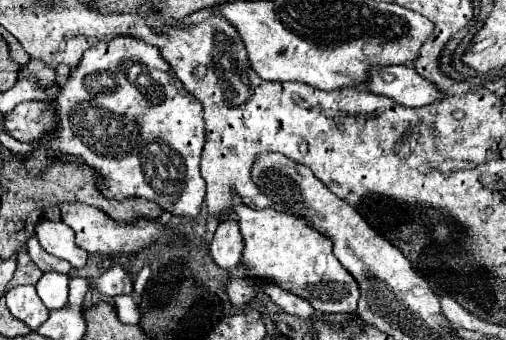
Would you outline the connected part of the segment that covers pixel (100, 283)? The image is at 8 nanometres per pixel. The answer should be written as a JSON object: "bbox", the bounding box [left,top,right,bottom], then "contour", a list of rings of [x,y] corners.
{"bbox":[94,264,134,298],"contour":[[[112,264],[108,272],[104,272],[102,276],[94,278],[94,288],[98,292],[102,292],[102,296],[110,298],[110,296],[120,296],[120,294],[132,294],[134,290],[134,280],[126,280],[130,274],[126,272],[126,268],[122,264]]]}

